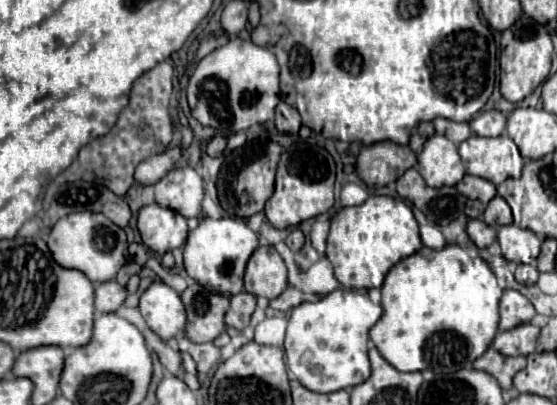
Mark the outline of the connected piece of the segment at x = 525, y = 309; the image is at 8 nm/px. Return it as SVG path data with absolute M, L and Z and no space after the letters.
M512 288L504 290L504 296L500 300L500 330L510 330L518 324L530 322L534 314L536 310L526 296Z

